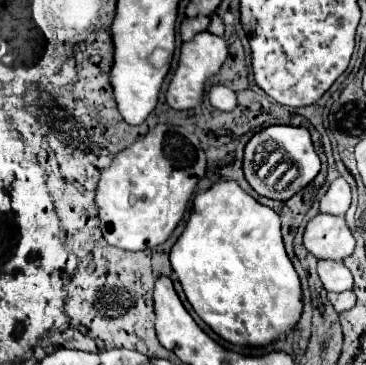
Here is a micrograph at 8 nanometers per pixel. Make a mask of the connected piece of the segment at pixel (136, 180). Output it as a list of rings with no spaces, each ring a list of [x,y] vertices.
[[[156,124],[146,136],[116,154],[110,168],[100,174],[94,204],[104,240],[122,250],[152,250],[166,242],[204,174],[206,156],[198,138],[182,126]]]

